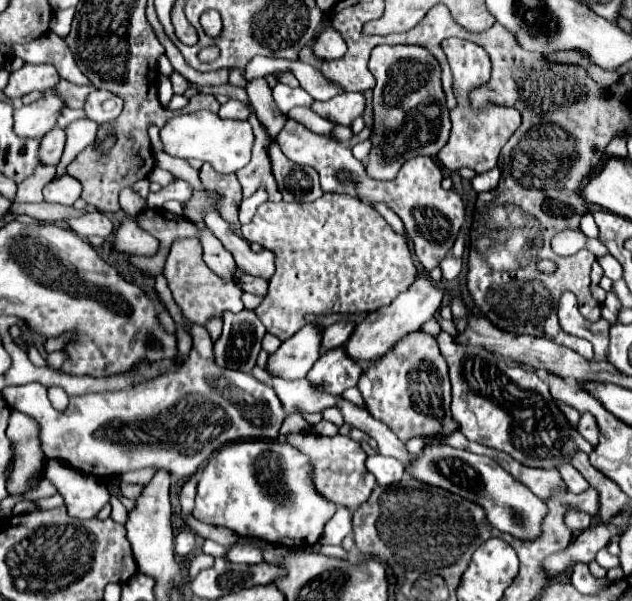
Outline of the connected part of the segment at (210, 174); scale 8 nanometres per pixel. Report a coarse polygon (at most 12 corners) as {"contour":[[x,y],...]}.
{"contour":[[210,163],[200,181],[218,195],[224,221],[238,225],[242,187],[236,175],[222,175]]}

